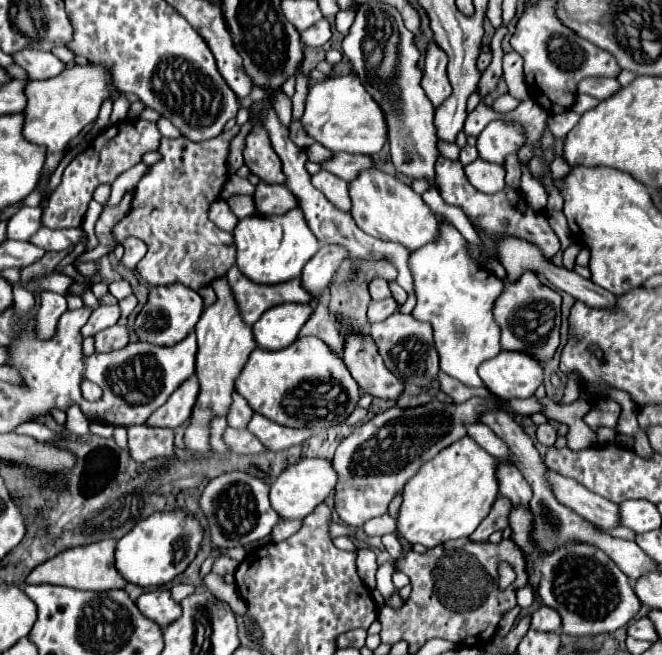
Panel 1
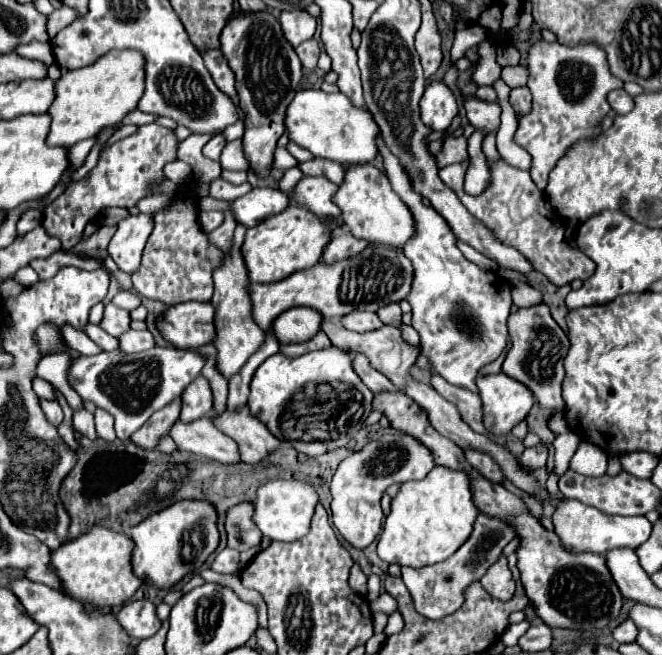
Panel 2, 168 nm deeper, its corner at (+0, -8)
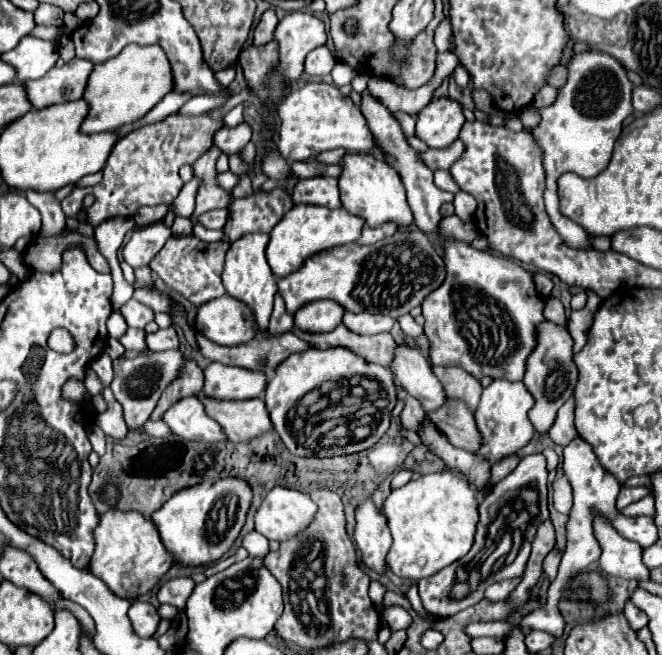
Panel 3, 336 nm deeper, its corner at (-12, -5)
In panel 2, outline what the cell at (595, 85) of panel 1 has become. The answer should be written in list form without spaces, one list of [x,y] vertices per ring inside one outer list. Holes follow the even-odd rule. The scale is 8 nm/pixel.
[[[614,90],[608,94],[608,102],[610,106],[618,112],[618,114],[628,114],[634,106],[634,100],[632,96],[626,92],[626,90]]]

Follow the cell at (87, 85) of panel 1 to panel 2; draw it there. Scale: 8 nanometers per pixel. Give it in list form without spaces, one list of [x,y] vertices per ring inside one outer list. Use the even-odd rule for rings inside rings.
[[[110,50],[88,68],[64,72],[56,82],[56,102],[50,106],[50,146],[70,148],[84,138],[98,136],[106,126],[118,126],[126,114],[136,110],[144,94],[144,54],[138,50]]]

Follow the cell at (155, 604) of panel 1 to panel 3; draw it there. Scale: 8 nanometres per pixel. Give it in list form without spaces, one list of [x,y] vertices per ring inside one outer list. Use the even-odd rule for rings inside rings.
[[[134,601],[130,611],[128,611],[128,617],[132,621],[134,631],[140,637],[152,637],[158,629],[158,623],[160,623],[158,609],[152,603],[146,603],[146,601]]]

